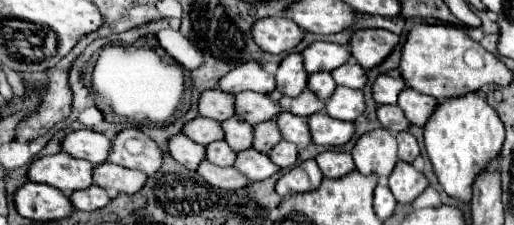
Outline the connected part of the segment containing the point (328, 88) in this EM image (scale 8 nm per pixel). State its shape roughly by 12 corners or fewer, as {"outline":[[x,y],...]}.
{"outline":[[311,74],[309,90],[329,100],[337,84],[331,74]]}

